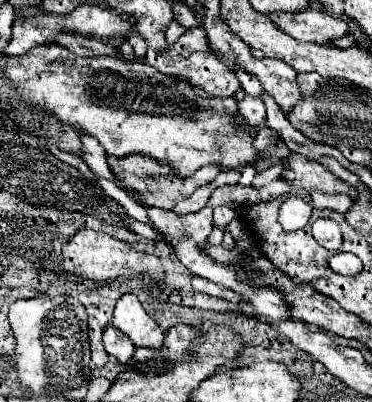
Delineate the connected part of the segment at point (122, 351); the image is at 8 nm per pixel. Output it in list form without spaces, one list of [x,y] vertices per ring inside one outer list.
[[[107,325],[107,329],[103,331],[103,345],[105,351],[119,359],[121,363],[127,363],[135,353],[135,345],[131,343],[131,339],[113,325]]]

